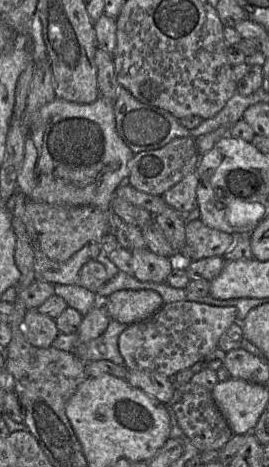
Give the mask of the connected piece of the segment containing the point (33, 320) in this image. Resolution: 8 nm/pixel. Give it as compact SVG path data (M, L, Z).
M28 309L23 321L23 335L37 348L49 348L59 334L55 321L36 309Z

